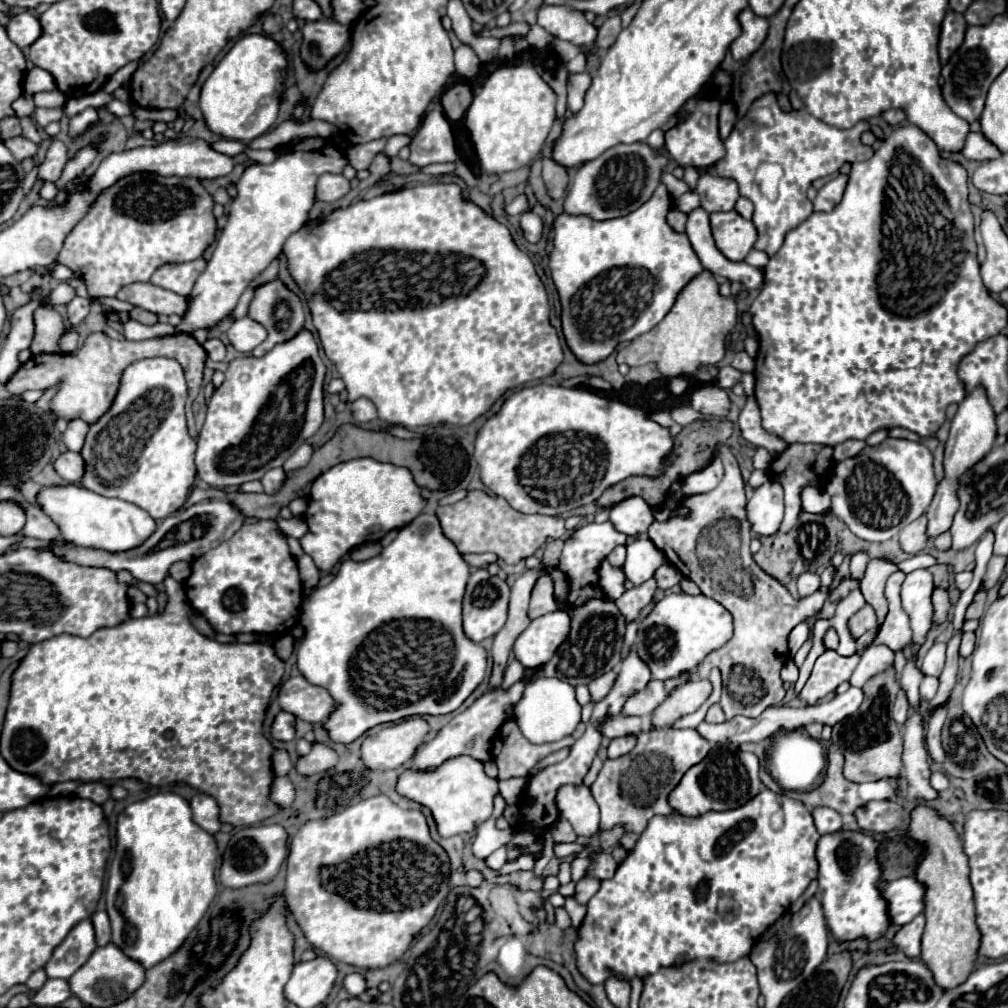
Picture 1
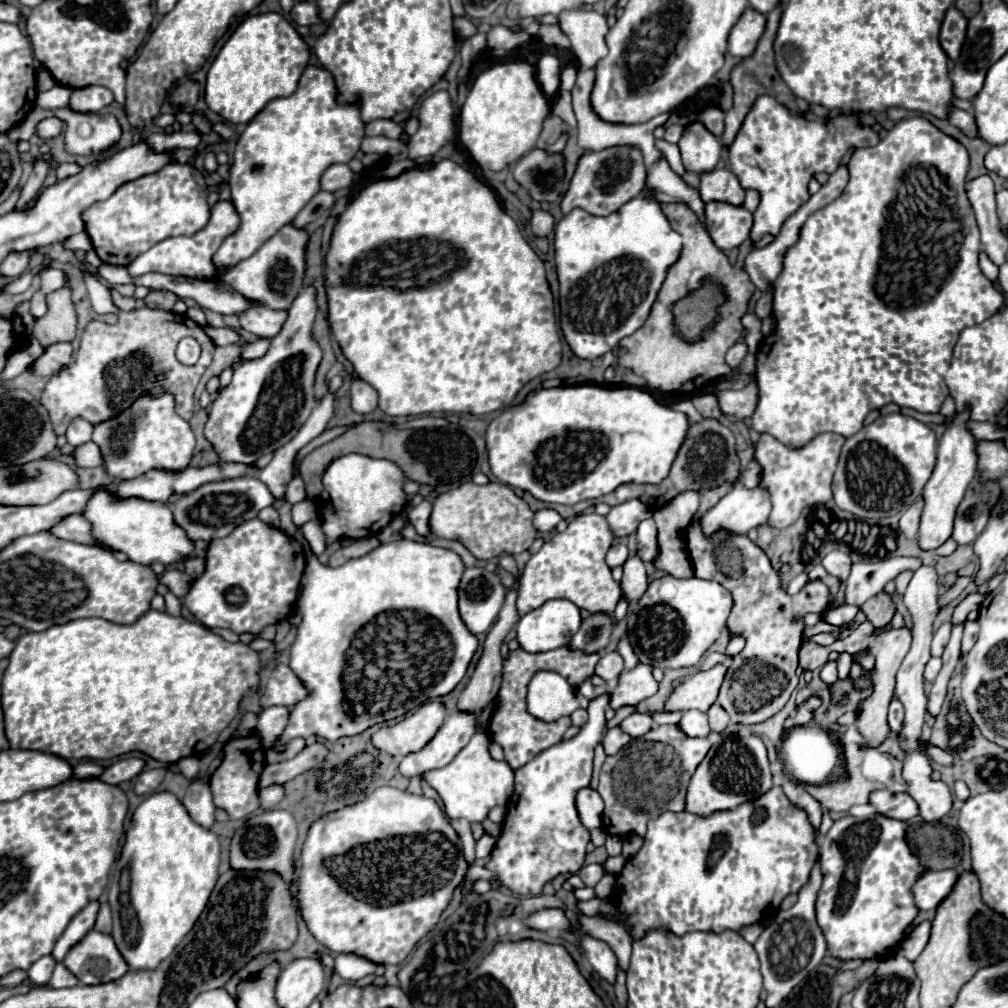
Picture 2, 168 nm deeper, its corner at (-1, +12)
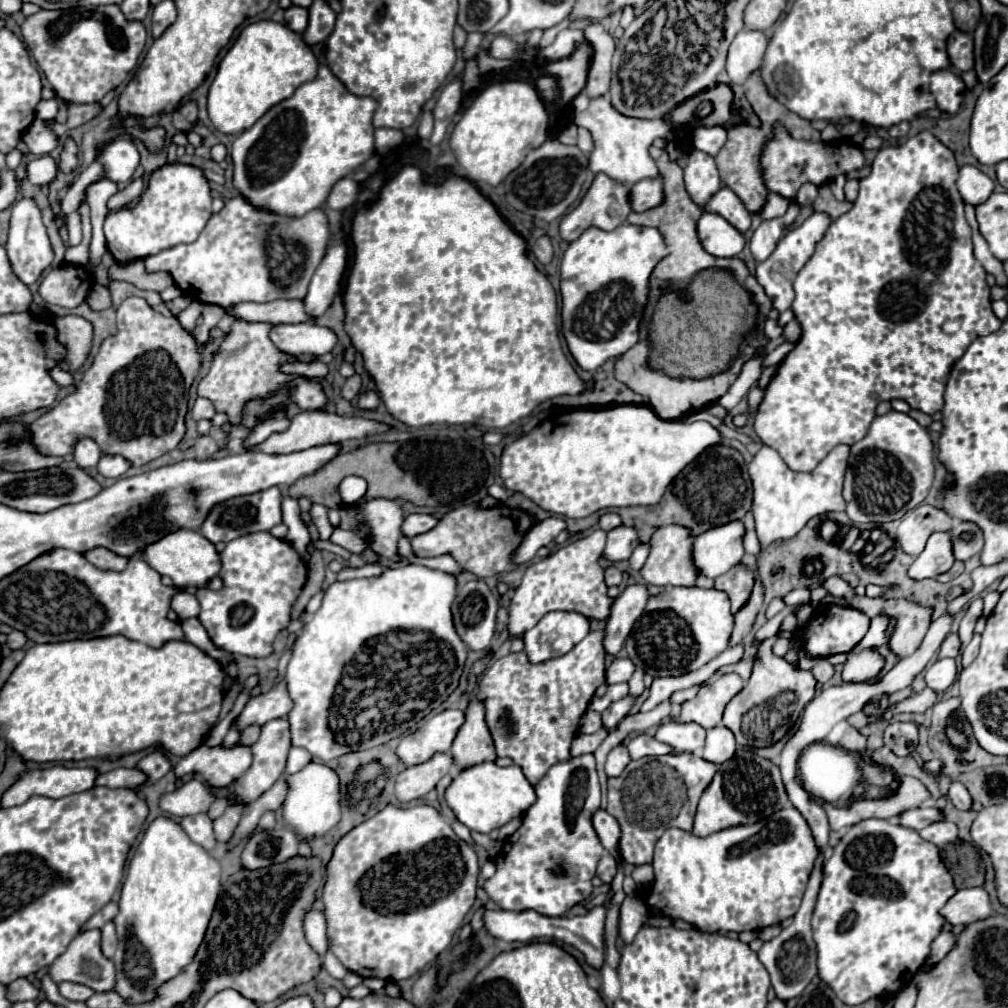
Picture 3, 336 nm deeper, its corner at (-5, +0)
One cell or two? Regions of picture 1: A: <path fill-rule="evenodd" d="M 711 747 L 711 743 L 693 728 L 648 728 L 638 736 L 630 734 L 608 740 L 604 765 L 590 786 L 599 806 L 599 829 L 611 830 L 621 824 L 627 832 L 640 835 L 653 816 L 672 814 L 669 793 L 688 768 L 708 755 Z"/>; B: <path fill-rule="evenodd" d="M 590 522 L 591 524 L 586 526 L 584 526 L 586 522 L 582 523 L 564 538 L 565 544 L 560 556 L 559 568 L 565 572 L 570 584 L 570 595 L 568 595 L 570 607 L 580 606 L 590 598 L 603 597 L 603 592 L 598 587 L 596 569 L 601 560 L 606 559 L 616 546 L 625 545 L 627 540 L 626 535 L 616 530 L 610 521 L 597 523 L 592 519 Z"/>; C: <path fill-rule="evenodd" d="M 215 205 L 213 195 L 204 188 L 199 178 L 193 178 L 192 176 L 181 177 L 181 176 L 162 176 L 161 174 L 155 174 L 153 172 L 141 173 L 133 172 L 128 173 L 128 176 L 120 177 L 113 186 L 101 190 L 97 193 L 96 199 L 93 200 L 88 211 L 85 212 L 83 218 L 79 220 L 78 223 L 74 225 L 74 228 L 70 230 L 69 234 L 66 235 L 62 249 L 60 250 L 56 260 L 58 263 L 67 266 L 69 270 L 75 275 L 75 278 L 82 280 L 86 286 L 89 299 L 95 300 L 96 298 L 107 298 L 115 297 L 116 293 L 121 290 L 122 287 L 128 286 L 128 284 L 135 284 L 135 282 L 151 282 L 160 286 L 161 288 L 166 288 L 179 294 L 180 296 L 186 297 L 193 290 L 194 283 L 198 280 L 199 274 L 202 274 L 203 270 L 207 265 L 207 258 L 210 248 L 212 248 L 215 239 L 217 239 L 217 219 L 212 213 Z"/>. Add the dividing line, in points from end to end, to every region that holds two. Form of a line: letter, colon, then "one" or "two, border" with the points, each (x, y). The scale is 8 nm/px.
A: two, border (638, 736), (635, 746), (629, 751), (618, 757), (605, 758)
B: one
C: two, border (205, 257), (202, 256), (184, 263), (165, 263), (151, 276), (150, 280)

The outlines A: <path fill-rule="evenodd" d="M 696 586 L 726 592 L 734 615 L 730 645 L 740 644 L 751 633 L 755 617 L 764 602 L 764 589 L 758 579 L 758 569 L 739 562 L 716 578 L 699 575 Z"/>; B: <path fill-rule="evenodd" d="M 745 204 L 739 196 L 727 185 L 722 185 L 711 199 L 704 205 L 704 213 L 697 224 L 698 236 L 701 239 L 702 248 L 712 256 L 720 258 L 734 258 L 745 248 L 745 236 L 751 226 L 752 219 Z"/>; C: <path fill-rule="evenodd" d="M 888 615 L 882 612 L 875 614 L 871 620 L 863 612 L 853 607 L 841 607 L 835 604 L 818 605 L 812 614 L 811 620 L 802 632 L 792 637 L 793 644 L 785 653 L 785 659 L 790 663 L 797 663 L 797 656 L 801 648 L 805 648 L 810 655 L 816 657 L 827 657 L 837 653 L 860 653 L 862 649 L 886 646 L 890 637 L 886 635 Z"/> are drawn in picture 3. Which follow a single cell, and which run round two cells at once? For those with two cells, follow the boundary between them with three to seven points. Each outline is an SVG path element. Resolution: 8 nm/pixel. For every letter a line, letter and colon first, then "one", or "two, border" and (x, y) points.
A: two, border (757, 578), (749, 593), (748, 600), (736, 612), (736, 615)
B: two, border (704, 212), (719, 213), (743, 233)
C: two, border (871, 620), (862, 638), (850, 652)

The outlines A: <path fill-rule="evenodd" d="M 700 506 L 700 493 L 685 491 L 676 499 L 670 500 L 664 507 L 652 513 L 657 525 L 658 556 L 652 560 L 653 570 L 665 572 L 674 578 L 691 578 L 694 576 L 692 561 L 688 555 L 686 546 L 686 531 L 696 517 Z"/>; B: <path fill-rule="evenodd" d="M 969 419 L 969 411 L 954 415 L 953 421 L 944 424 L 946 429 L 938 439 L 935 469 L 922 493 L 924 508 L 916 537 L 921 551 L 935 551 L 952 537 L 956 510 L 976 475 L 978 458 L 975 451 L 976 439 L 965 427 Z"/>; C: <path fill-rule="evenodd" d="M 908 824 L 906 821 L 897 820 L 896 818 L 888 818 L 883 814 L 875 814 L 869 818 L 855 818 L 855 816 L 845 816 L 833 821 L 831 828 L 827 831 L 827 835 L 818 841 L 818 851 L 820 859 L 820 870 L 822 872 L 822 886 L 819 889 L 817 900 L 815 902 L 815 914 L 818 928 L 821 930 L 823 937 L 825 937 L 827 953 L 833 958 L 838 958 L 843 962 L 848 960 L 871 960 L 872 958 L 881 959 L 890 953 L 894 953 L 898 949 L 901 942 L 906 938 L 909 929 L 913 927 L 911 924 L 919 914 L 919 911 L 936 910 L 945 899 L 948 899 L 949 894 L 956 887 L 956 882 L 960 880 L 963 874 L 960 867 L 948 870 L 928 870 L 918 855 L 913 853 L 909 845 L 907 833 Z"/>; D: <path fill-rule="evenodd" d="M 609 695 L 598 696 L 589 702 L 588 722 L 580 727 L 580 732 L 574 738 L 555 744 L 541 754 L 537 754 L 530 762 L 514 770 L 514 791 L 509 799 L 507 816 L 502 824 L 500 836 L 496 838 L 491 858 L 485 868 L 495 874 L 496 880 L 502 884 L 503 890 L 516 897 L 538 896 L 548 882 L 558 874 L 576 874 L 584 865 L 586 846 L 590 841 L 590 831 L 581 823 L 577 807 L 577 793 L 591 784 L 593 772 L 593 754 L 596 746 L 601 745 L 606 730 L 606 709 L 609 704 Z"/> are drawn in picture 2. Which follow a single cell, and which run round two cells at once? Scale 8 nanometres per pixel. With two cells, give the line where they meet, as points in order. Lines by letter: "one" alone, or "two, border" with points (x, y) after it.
A: one
B: one
C: two, border (928, 870), (911, 888), (913, 899), (919, 910)
D: one

